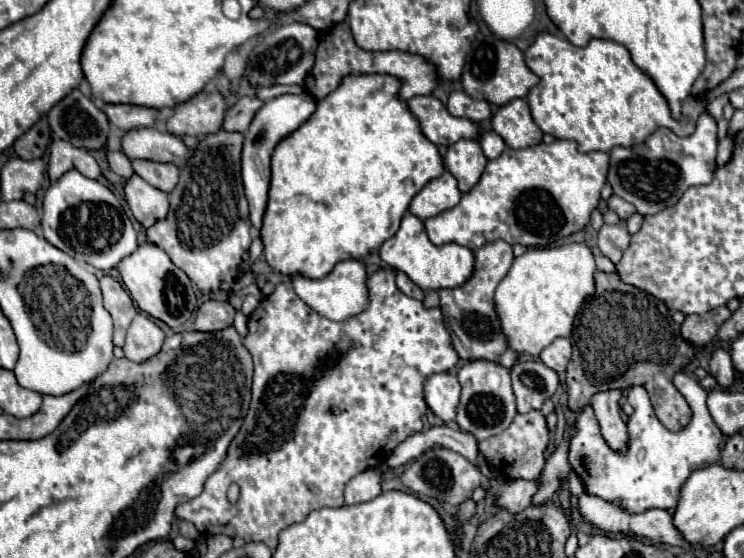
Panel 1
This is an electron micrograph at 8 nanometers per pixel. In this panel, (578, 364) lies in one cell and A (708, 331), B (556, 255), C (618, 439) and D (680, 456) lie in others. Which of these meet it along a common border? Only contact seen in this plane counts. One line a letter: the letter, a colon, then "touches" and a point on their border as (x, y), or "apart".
A: touches (686, 339)
B: touches (583, 302)
C: touches (605, 389)
D: touches (655, 406)

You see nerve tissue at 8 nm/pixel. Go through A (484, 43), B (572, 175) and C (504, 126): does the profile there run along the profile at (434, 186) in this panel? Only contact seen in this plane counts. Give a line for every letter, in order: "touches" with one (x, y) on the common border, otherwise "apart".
A: apart
B: touches (444, 209)
C: apart

